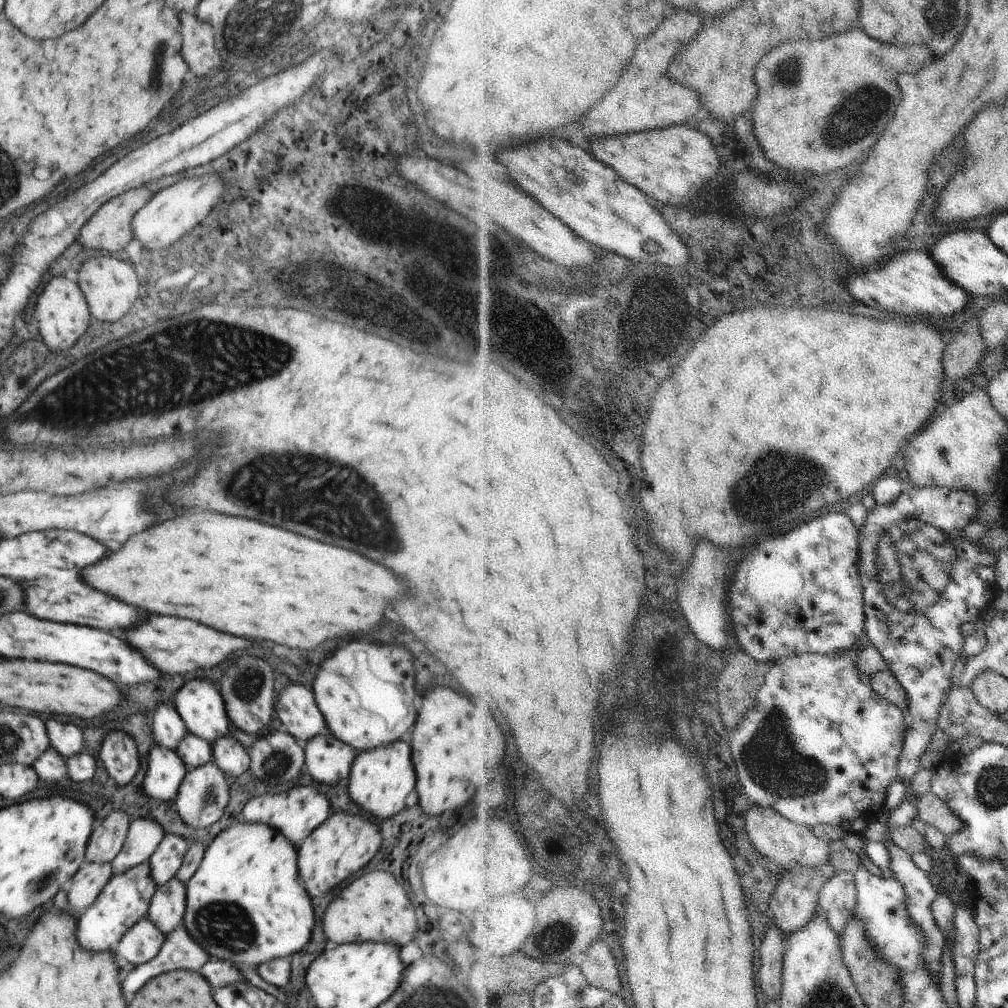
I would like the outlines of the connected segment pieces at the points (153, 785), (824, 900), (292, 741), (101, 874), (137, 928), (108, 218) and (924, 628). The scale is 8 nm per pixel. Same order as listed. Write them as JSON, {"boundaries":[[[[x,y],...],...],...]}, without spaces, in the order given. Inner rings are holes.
{"boundaries":[[[[154,743],[148,756],[148,772],[144,780],[146,794],[156,800],[173,803],[187,770],[174,750]]],[[[839,872],[834,876],[820,896],[817,913],[826,914],[832,928],[844,936],[850,918],[854,916],[858,905],[859,895],[856,872]]],[[[281,730],[258,738],[248,752],[251,773],[266,786],[294,782],[305,764],[302,744],[293,735]]],[[[84,862],[66,888],[69,910],[78,915],[82,914],[96,901],[98,894],[112,876],[111,862],[102,862],[102,864]]],[[[146,916],[122,936],[116,948],[116,956],[135,966],[142,965],[158,955],[164,940],[164,934]]],[[[142,185],[114,197],[105,205],[102,205],[96,211],[96,215],[82,227],[76,241],[80,242],[83,248],[92,248],[92,250],[97,250],[98,253],[101,253],[102,250],[114,253],[116,250],[132,248],[135,240],[132,219],[143,206],[146,206],[147,202],[154,198],[156,193],[156,191],[150,190],[148,186]]],[[[916,487],[905,493],[891,505],[880,504],[870,512],[866,526],[861,529],[861,577],[865,586],[866,634],[874,646],[882,652],[888,666],[906,687],[911,698],[909,710],[909,732],[905,752],[901,756],[897,780],[908,786],[906,798],[890,811],[887,820],[889,836],[904,827],[920,824],[918,797],[914,794],[913,782],[922,770],[922,754],[926,752],[932,736],[936,734],[936,720],[942,704],[953,686],[952,669],[962,654],[965,637],[960,628],[966,623],[982,619],[981,614],[988,604],[1000,594],[996,582],[998,556],[984,548],[980,542],[968,542],[962,538],[964,528],[978,518],[980,498],[974,490],[952,490],[948,487]]]]}

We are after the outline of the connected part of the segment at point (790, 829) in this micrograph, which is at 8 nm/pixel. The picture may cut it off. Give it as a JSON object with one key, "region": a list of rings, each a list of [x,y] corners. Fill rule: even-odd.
{"region":[[[753,804],[751,808],[748,814],[748,830],[752,834],[752,840],[760,848],[760,853],[777,861],[782,869],[794,868],[796,864],[804,864],[810,868],[820,868],[820,866],[831,864],[832,846],[825,839],[820,838],[813,827],[786,818],[776,808]]]}

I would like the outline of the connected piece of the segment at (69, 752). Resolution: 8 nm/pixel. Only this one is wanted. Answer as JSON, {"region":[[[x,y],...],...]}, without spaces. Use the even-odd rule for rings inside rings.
{"region":[[[52,716],[48,718],[45,726],[49,744],[62,757],[68,758],[85,749],[83,730],[78,728],[76,724],[60,722],[60,720],[54,720],[54,716]]]}

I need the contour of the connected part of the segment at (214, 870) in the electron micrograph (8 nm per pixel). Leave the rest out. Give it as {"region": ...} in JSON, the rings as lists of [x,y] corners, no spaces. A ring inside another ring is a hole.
{"region":[[[239,821],[222,830],[206,847],[198,870],[185,885],[187,904],[184,928],[210,954],[210,958],[226,960],[236,966],[257,968],[278,958],[291,957],[306,946],[314,928],[314,908],[298,876],[297,849],[265,823]]]}

